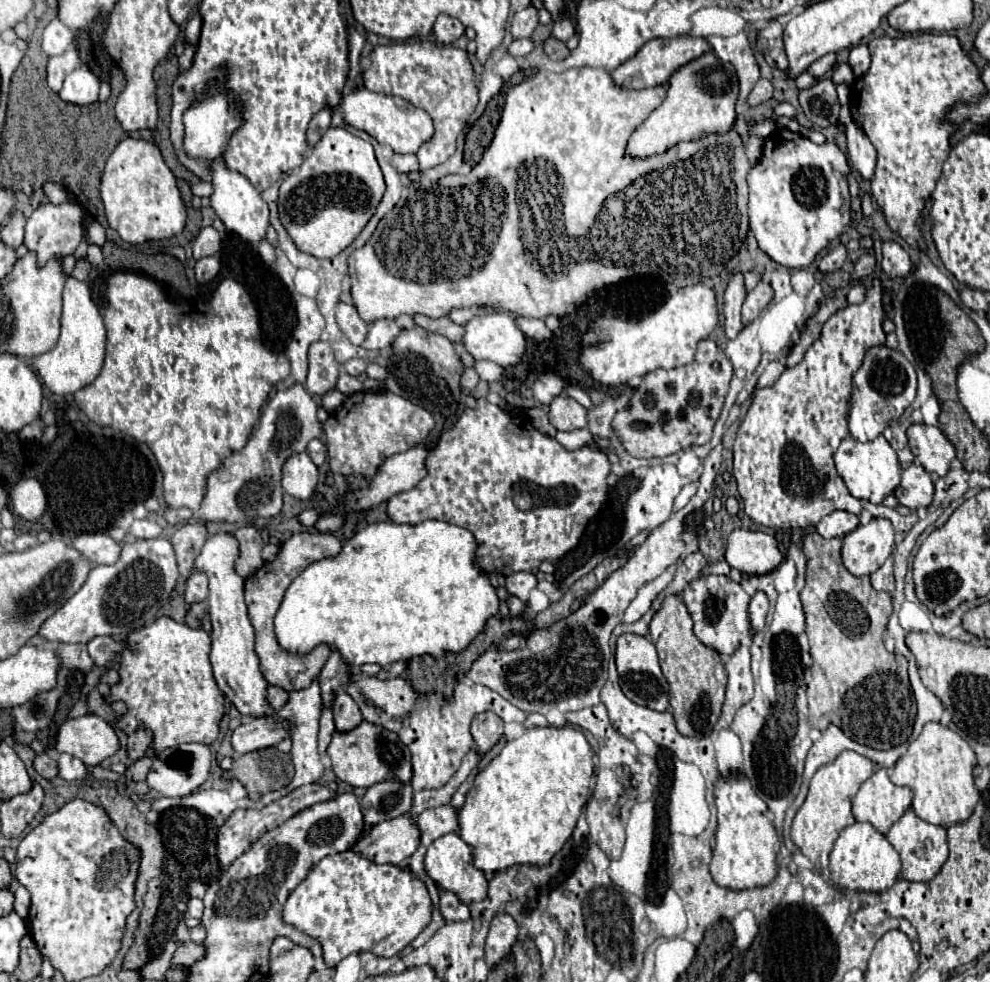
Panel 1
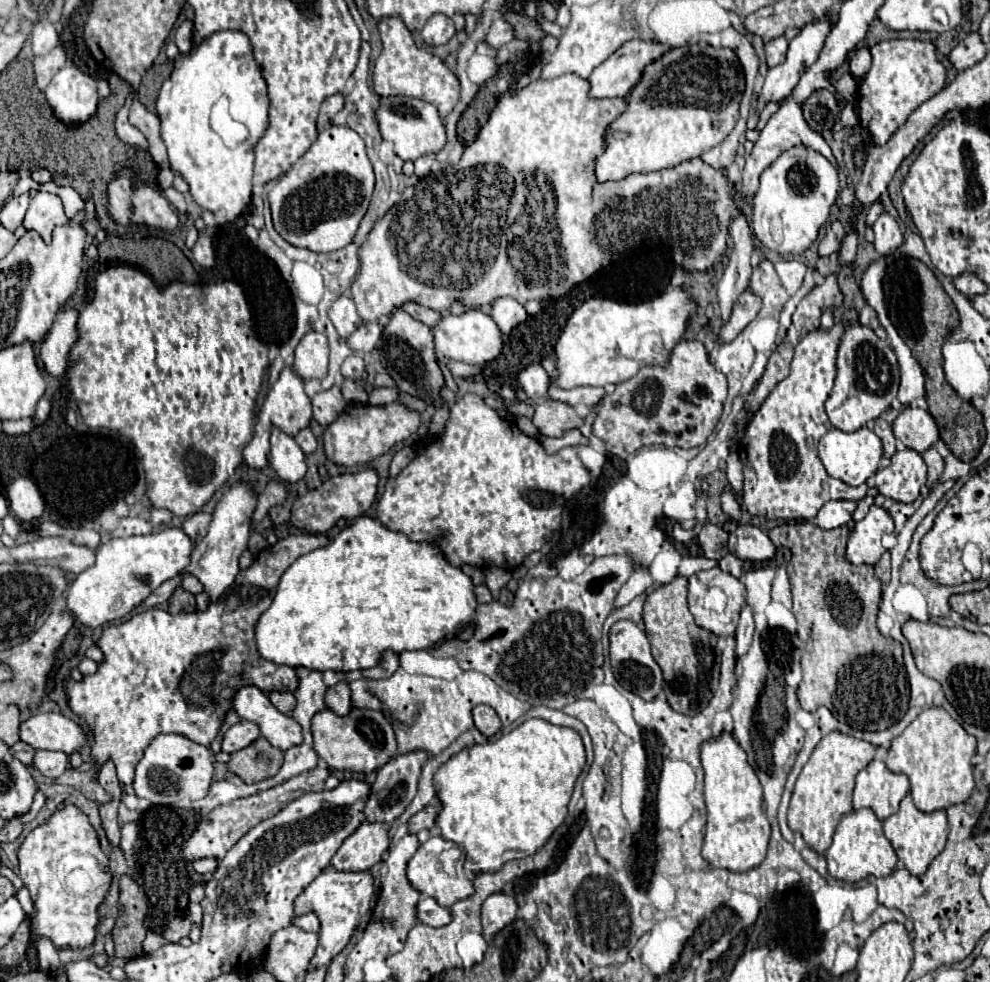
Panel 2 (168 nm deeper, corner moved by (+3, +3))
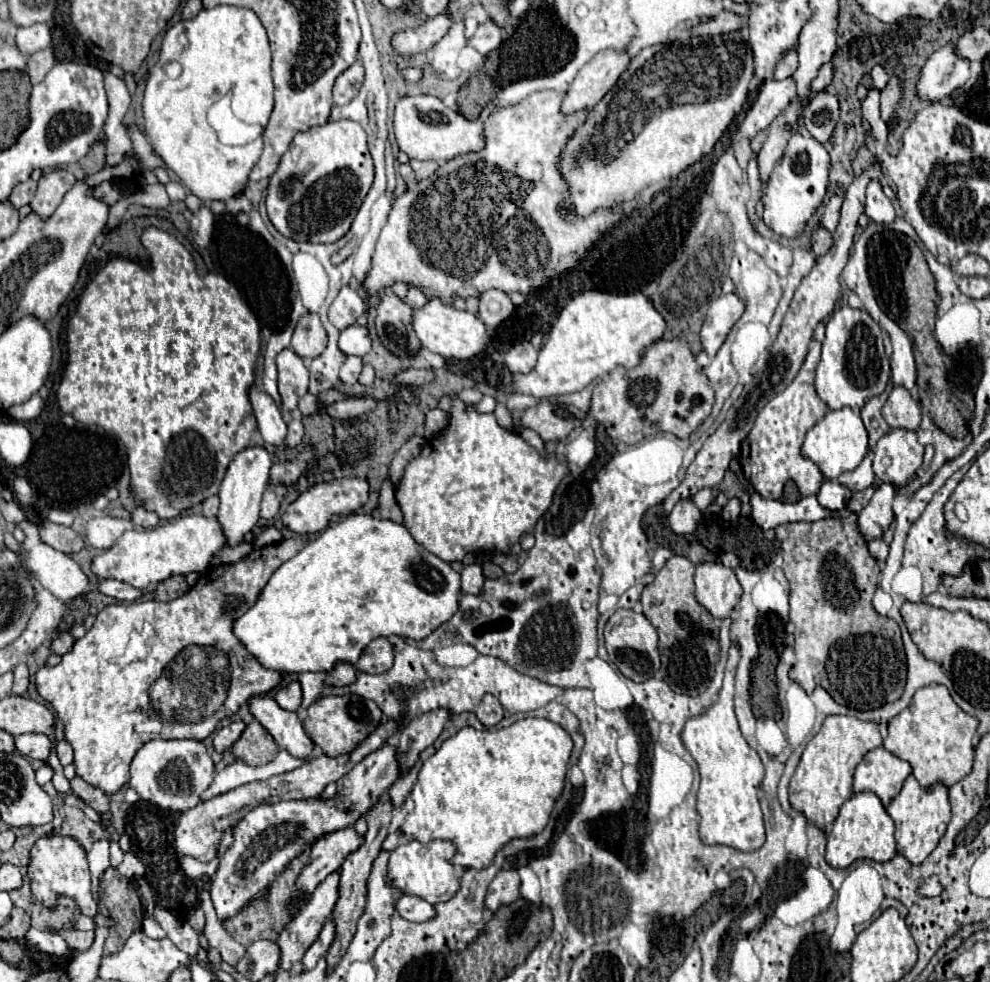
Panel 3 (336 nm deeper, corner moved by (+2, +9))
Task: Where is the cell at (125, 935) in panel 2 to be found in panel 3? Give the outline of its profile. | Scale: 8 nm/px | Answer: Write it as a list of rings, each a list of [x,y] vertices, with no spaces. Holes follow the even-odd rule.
[[[107,868],[101,874],[99,898],[107,906],[111,918],[117,922],[117,926],[109,932],[109,940],[105,940],[105,954],[113,954],[133,932],[141,930],[145,914],[135,884],[121,876],[115,868]]]

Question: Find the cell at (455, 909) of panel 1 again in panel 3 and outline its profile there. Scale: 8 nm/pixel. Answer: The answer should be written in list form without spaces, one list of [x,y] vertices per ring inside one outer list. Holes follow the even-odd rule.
[[[403,894],[395,902],[395,910],[399,912],[401,918],[411,920],[411,922],[423,922],[435,916],[435,910],[431,904],[427,904],[425,900],[419,900],[419,896],[407,896],[407,894]]]

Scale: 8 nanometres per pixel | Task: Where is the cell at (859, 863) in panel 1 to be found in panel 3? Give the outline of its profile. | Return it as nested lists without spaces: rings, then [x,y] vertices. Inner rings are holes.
[[[873,792],[853,794],[839,810],[835,824],[827,836],[827,852],[825,860],[833,868],[847,868],[859,858],[869,858],[875,862],[887,862],[897,854],[895,846],[895,824],[891,816],[885,812],[881,800]]]

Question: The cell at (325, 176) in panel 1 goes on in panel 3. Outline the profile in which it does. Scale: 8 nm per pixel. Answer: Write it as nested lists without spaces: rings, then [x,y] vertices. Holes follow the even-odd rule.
[[[351,120],[327,122],[309,130],[297,132],[289,150],[281,158],[267,186],[267,216],[271,224],[287,238],[295,242],[321,242],[331,244],[347,234],[355,212],[373,184],[373,158],[367,148],[365,130]]]

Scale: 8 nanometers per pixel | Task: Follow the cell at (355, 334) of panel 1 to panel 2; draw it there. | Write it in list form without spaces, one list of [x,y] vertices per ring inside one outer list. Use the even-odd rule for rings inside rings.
[[[340,296],[328,310],[328,316],[332,320],[332,324],[336,326],[338,334],[342,338],[348,338],[350,334],[354,334],[354,330],[362,324],[362,318],[356,312],[356,306],[352,302],[352,298],[348,296]]]

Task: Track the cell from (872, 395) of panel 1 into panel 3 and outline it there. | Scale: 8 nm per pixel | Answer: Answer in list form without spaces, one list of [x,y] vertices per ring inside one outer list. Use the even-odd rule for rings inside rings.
[[[849,306],[837,308],[825,324],[821,360],[815,370],[815,388],[829,408],[849,406],[861,410],[871,396],[879,396],[891,378],[889,362],[883,352],[879,324],[865,312]]]

